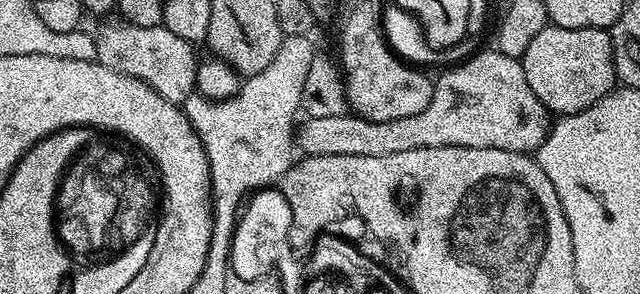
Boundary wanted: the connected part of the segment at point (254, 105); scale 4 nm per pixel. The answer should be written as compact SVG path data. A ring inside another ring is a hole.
M308 35L284 38L278 53L274 53L274 61L270 61L270 65L266 65L266 69L262 69L262 73L247 76L239 84L239 91L230 98L213 102L210 99L205 99L199 93L194 93L190 97L186 97L186 101L182 104L184 116L188 118L190 125L198 133L210 167L212 240L204 265L205 269L229 269L232 236L236 231L242 204L261 188L271 188L292 168L294 162L294 124L297 122L300 111L302 87L306 82L310 63L318 54L318 47L315 47L310 40Z

